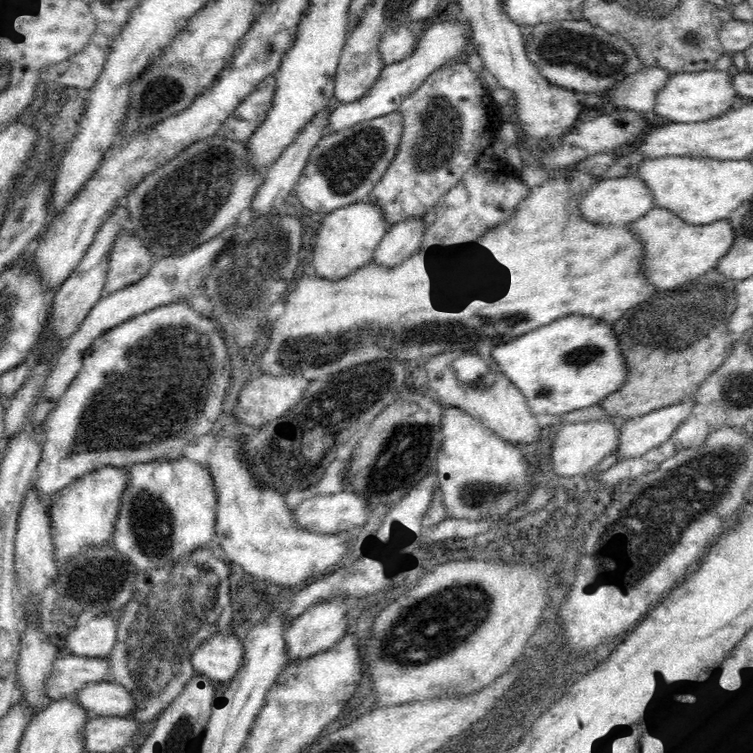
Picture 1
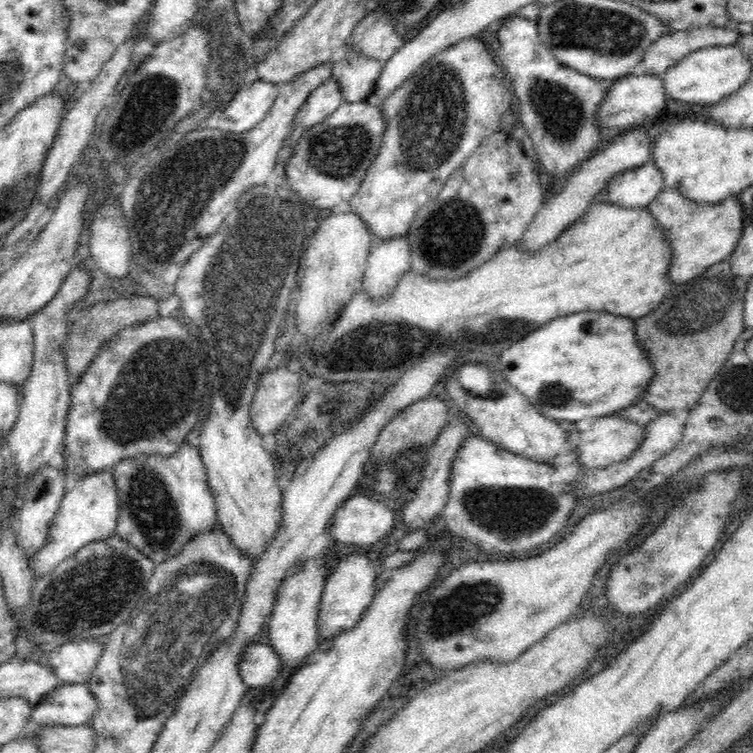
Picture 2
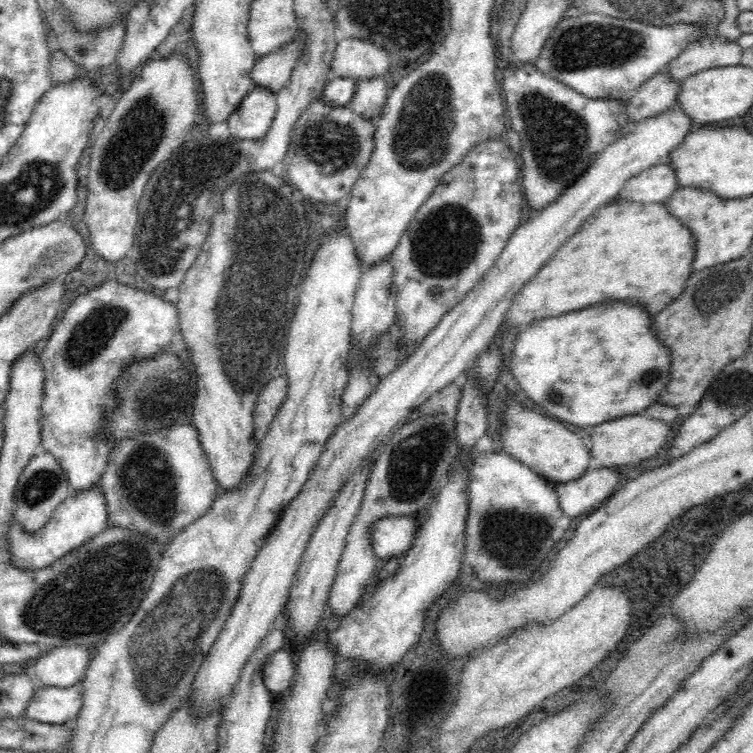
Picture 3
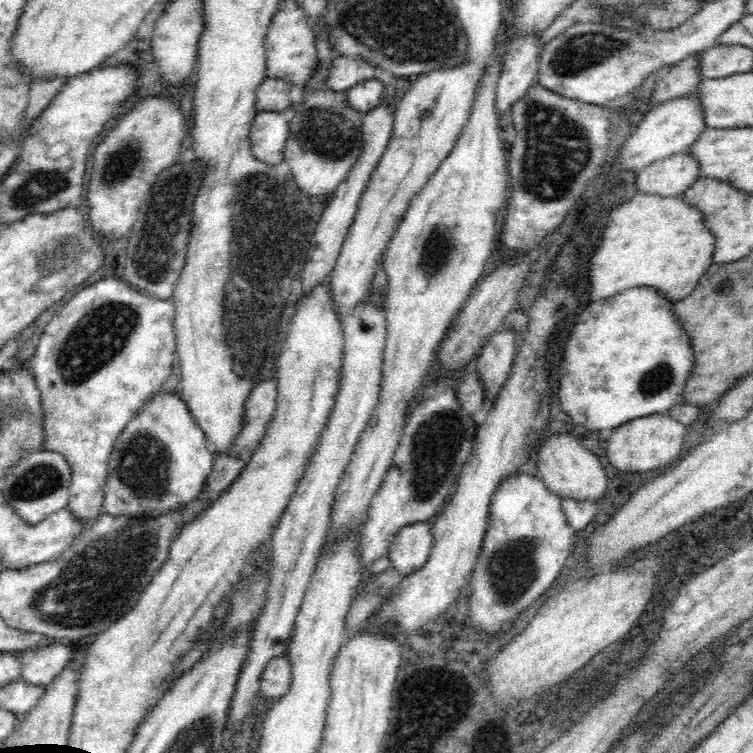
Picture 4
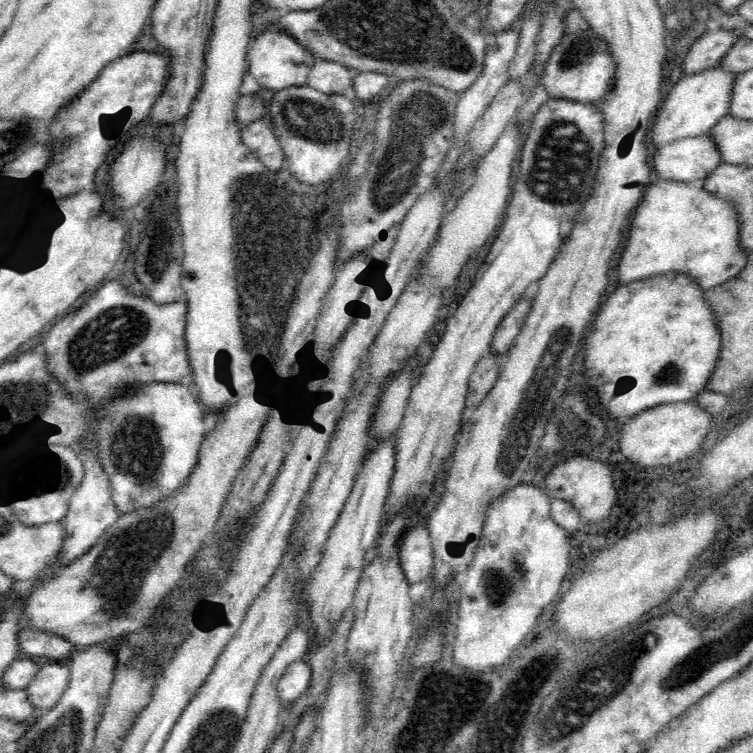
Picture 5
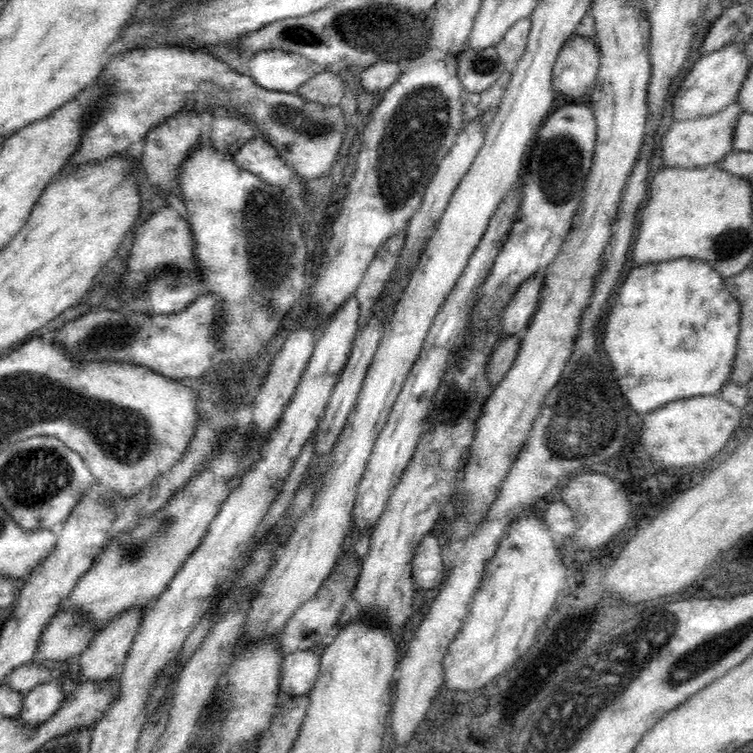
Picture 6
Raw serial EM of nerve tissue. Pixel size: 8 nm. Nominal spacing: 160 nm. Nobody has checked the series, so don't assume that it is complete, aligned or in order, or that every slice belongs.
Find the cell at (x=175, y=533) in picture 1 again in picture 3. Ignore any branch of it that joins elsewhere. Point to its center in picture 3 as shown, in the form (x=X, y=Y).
(x=157, y=483)

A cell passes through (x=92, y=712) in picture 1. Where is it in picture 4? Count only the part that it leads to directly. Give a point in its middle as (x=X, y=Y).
(x=19, y=696)

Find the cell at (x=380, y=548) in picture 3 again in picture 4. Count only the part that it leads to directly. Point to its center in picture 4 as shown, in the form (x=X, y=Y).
(x=410, y=548)

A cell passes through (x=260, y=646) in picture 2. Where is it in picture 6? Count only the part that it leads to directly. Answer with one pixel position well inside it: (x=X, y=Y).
(x=299, y=669)

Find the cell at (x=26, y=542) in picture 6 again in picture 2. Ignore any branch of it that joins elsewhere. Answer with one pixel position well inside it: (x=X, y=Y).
(x=92, y=511)

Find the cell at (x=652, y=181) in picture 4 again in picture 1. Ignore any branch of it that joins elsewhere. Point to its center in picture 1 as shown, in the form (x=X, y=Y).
(x=616, y=202)

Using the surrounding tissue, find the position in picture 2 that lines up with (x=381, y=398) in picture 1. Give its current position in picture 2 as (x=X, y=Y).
(x=376, y=401)

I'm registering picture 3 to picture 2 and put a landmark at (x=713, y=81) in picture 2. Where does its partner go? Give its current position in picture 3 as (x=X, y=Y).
(x=709, y=96)

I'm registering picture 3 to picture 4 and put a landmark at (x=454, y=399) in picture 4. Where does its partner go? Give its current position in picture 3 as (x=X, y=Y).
(x=447, y=395)

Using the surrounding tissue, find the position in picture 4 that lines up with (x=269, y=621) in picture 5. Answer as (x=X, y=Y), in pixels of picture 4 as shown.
(x=262, y=619)

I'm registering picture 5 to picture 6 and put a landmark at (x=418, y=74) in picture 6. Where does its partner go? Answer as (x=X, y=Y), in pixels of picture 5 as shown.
(x=417, y=78)

